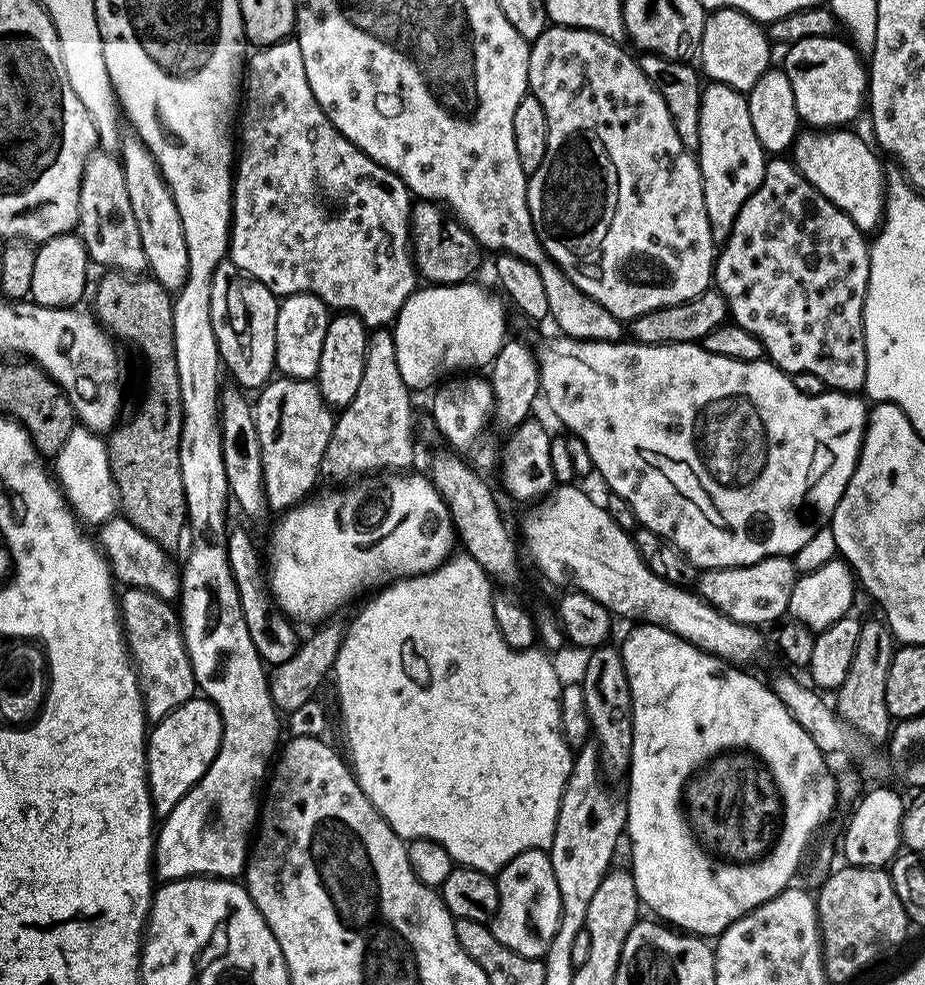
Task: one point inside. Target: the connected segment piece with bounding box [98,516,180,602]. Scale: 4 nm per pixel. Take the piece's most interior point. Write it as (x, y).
(136, 561)

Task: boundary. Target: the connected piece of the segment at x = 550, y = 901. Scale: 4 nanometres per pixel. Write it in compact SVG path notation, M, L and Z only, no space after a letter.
M535 848L510 858L510 862L506 862L504 869L495 873L494 879L498 886L498 910L496 917L490 921L494 938L498 938L498 942L502 942L502 946L510 946L510 950L514 950L514 954L522 954L526 958L535 960L541 959L546 954L550 942L554 942L554 934L558 930L560 921L558 882L554 882L554 866L550 866L547 851Z

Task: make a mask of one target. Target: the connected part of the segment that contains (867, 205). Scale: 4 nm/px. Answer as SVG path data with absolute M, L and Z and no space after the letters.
M804 130L797 135L796 143L792 145L790 149L791 159L794 161L797 170L802 173L806 179L809 180L817 190L824 195L827 200L834 202L834 206L838 206L838 210L842 210L848 217L854 222L854 226L858 226L861 232L865 234L872 234L879 229L883 219L884 219L884 201L886 199L886 168L880 165L881 157L878 155L877 149L873 147L871 143L867 144L862 137L856 132L848 132L852 130Z

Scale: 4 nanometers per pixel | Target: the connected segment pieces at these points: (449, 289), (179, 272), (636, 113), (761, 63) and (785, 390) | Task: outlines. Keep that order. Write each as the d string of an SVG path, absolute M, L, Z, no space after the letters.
M476 282L417 287L412 296L406 298L391 329L394 346L398 350L398 370L402 373L402 382L406 382L409 390L431 389L453 374L487 369L509 335L508 324L504 321L505 305L501 304L486 289L479 288Z
M134 134L121 139L118 159L126 178L126 194L130 194L130 206L134 209L134 222L138 222L142 250L146 250L148 272L151 279L157 280L169 294L175 294L188 281L188 247L172 191L168 189L150 150L146 150L144 143Z
M559 26L545 28L538 39L531 41L528 49L528 91L531 96L538 98L538 102L542 102L542 110L546 110L548 141L542 166L538 166L538 170L528 177L528 205L532 225L546 254L568 275L568 281L606 306L606 310L610 310L610 314L617 316L621 322L631 322L635 316L658 310L662 306L681 304L705 292L714 280L714 245L710 222L706 218L700 161L693 149L687 148L682 138L678 138L678 130L674 130L674 122L670 118L670 110L666 110L662 94L658 94L658 90L654 90L648 81L648 76L642 74L634 56L632 60L631 54L623 52L620 47L617 41L607 40L597 32Z
M717 8L707 13L698 64L711 83L725 84L746 94L773 63L772 51L773 45L761 21L752 19L737 8Z
M556 334L553 340L545 342L541 348L535 349L537 360L540 361L540 391L542 400L548 403L548 408L565 424L571 435L582 438L582 442L586 442L586 450L590 450L590 458L592 459L593 469L605 480L611 491L617 492L622 498L626 498L626 502L630 502L630 506L634 510L637 521L643 527L654 530L654 534L658 534L663 540L669 540L672 545L678 550L682 550L686 554L686 558L690 558L690 562L694 562L697 569L705 568L733 568L734 566L746 566L753 564L759 560L765 560L768 556L787 556L795 557L795 552L800 552L812 539L816 536L816 531L820 527L827 525L834 514L834 506L838 506L838 502L842 498L842 494L846 490L846 486L850 482L850 478L856 469L856 463L860 457L860 447L864 441L864 427L868 425L869 405L865 403L859 395L850 392L838 392L835 390L825 390L817 396L807 396L802 394L802 390L798 390L794 386L791 375L777 368L775 364L767 359L755 360L754 362L738 362L734 358L722 358L722 354L710 354L710 350L706 350L699 343L694 344L637 344L635 342L598 342L597 340L576 340L572 336Z

